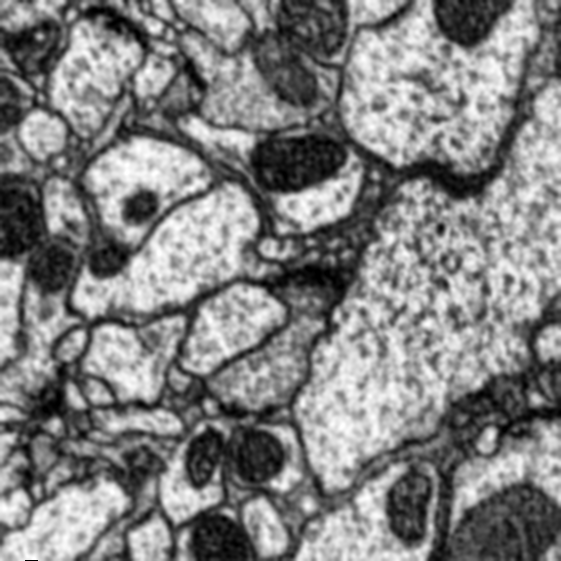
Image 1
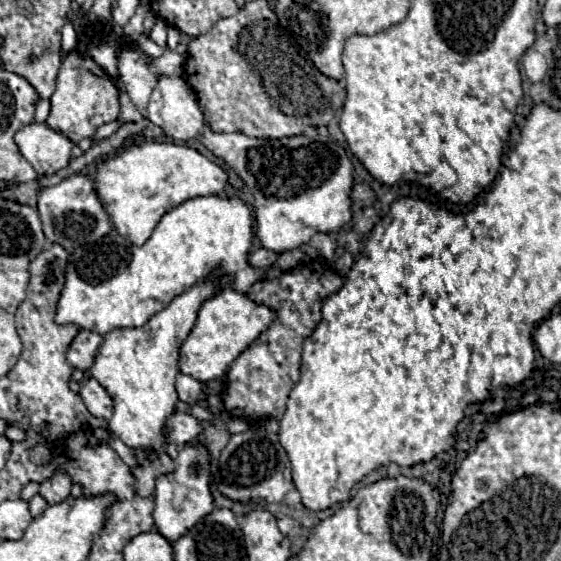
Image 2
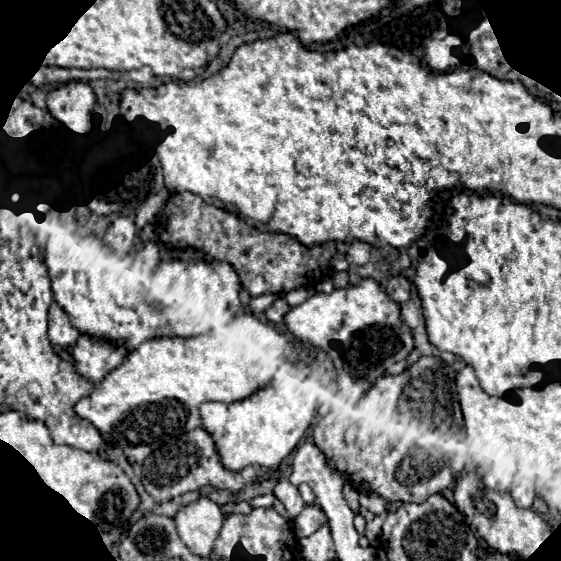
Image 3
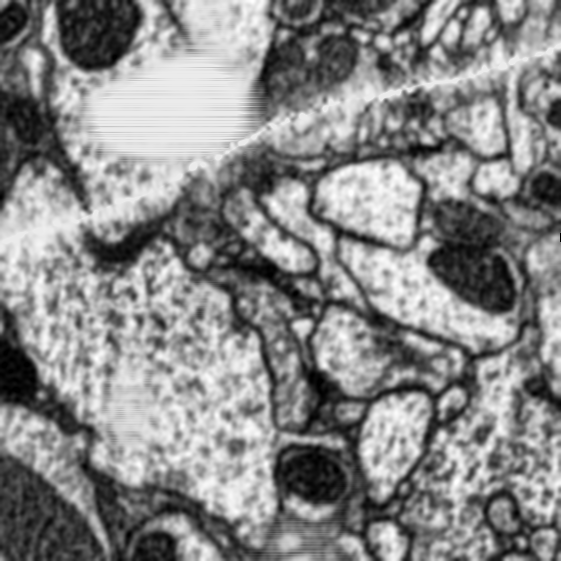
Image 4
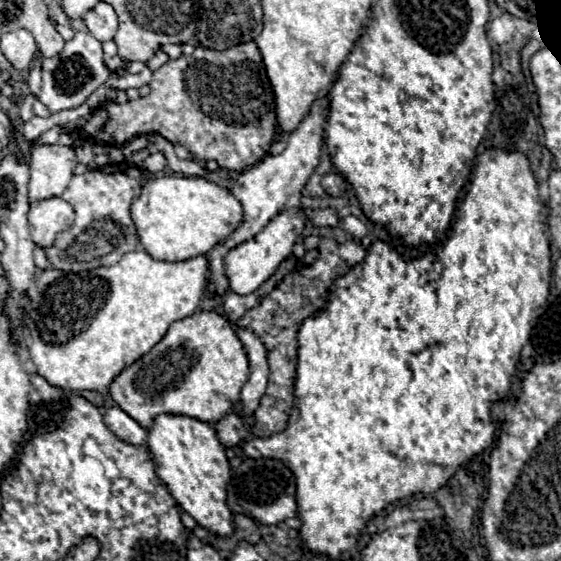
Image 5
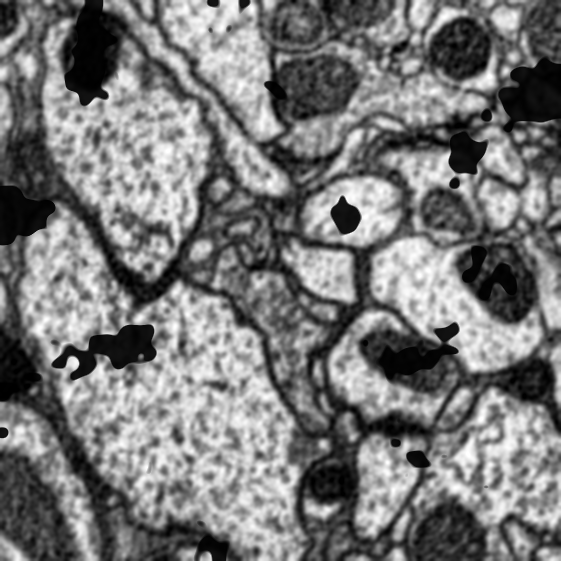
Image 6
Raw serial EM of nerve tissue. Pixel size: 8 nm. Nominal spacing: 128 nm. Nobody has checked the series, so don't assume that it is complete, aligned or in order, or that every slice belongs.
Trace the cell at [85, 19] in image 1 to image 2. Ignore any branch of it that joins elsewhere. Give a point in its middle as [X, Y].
[86, 100]

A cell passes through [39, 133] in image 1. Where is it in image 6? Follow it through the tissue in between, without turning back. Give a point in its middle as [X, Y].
[501, 204]

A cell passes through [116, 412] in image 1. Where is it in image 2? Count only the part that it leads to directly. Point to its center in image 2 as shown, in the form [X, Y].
[184, 429]

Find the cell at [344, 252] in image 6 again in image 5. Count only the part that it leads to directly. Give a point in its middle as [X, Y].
[249, 264]

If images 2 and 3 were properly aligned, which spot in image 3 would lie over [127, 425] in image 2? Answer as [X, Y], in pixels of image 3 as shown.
[62, 288]

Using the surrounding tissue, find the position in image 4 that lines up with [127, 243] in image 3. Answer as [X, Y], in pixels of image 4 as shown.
[351, 426]

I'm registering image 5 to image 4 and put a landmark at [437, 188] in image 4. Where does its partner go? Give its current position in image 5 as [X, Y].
[104, 210]

